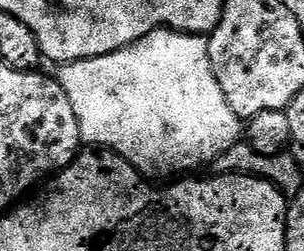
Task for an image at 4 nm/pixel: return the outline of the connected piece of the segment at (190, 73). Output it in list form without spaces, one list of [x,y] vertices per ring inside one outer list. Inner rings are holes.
[[[158,28],[118,52],[61,65],[56,79],[64,94],[68,94],[72,110],[76,110],[83,141],[123,156],[143,174],[186,174],[189,168],[198,168],[201,164],[213,165],[219,156],[243,139],[244,124],[232,106],[228,106],[228,98],[224,98],[220,82],[216,82],[212,58],[208,54],[209,45],[206,36]]]

